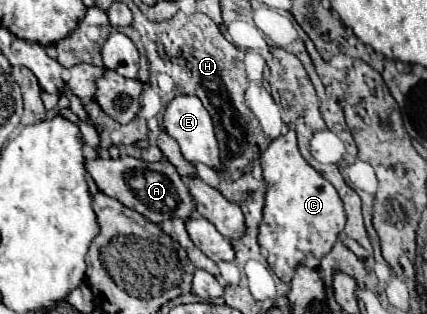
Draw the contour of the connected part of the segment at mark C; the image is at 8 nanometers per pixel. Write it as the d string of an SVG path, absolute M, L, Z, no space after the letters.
M287 131L269 143L261 155L261 165L269 189L265 197L263 223L259 229L259 245L271 271L281 281L289 283L297 265L311 257L321 259L333 249L337 235L345 225L343 201L339 199L335 187L303 159L293 131Z

